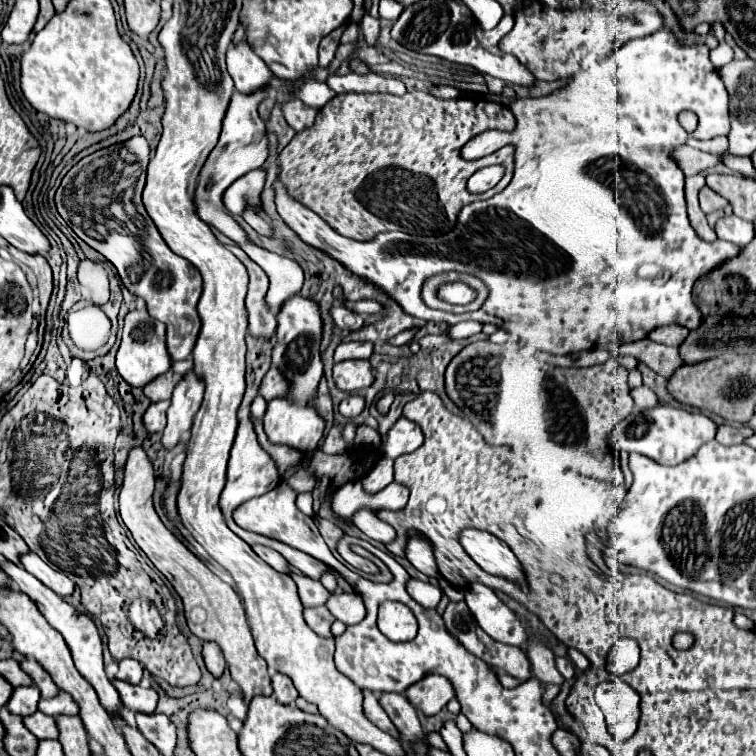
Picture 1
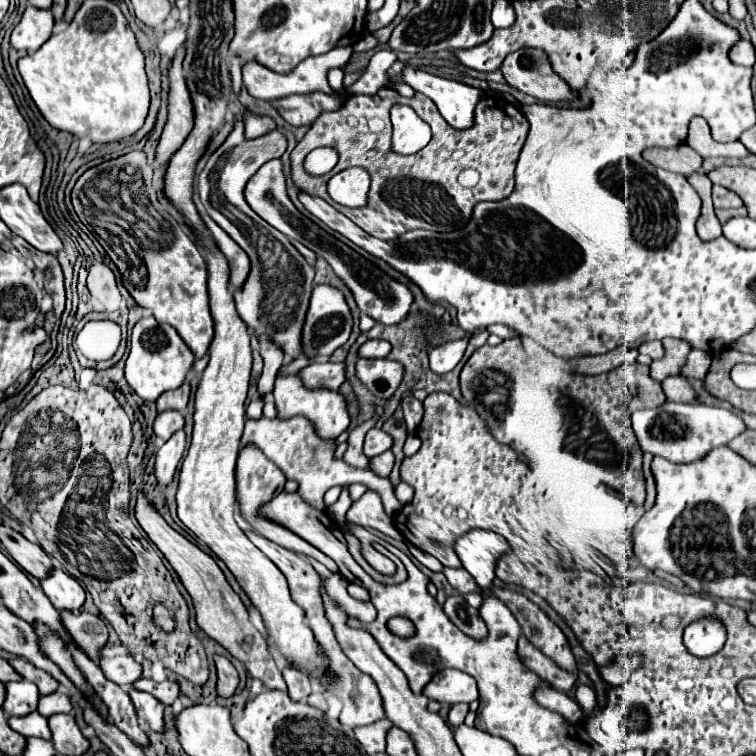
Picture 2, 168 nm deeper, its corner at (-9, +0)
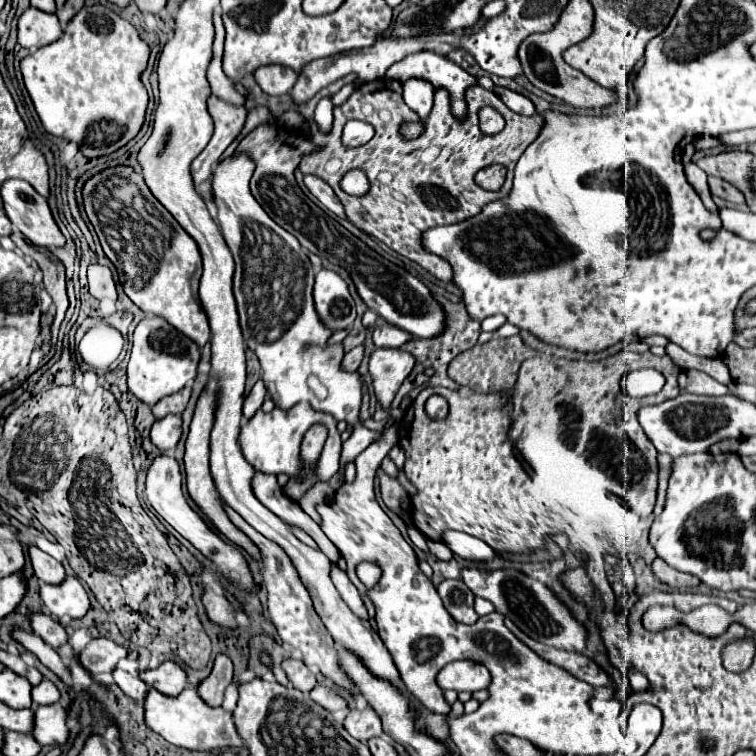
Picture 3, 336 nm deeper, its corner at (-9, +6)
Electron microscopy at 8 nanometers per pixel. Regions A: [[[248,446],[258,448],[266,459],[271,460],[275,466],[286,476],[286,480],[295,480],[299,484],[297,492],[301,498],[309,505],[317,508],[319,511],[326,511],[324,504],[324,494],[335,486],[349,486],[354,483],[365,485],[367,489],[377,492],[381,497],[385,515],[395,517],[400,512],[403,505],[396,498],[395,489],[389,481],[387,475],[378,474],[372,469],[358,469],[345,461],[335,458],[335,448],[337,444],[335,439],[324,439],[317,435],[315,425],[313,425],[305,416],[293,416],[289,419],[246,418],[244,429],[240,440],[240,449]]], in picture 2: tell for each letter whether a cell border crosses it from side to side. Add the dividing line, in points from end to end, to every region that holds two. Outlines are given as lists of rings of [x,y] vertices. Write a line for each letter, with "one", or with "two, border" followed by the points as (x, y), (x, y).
A: one

